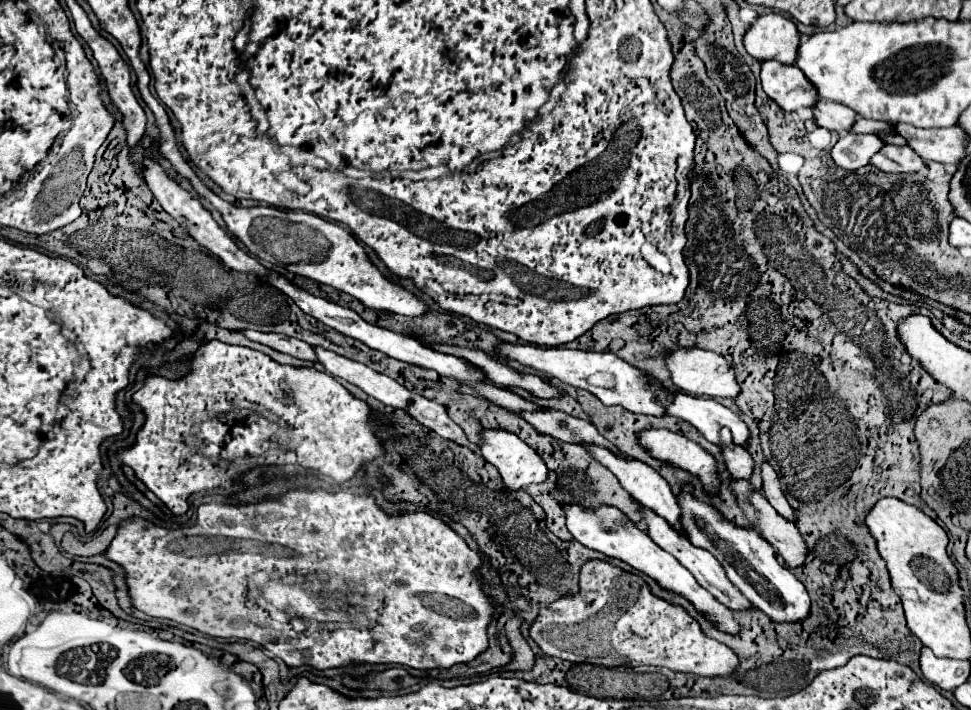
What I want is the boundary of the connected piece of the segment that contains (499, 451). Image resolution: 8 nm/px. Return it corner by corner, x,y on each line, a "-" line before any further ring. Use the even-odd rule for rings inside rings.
484,428
480,432
480,444
478,444
482,456
486,462
494,464
504,480
504,486
510,490
518,488
528,488
530,484
540,484
548,478
548,466
542,460
542,456
530,448
524,440
520,440
514,432
504,430
504,428

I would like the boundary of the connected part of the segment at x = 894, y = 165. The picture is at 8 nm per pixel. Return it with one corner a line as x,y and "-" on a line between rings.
884,146
872,156
870,164
884,172
920,172
926,174
928,166
922,156
918,156
910,146

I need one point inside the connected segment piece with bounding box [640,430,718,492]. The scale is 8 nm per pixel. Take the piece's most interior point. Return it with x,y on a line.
666,445

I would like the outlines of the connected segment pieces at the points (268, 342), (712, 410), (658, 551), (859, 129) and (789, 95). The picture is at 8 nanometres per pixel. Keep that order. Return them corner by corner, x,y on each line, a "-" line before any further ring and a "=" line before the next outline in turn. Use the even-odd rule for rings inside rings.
240,330
240,334
244,334
248,340
254,340
254,342
260,342
264,346
270,346
274,350
280,350
284,354
290,354
294,358
300,358
300,360
312,360
316,362
316,356
312,352
312,348
298,340
298,338
290,338
286,334
274,334
274,332
256,332
256,330
=
644,372
644,374
646,374
646,386
650,386
650,390
654,392
654,402
660,404
670,416
676,416
676,418
692,424
694,428
698,428
704,434
706,440
710,440
714,444
718,444
718,432
720,432
722,426
726,426
732,432
734,444
738,444
738,446
746,444
748,426
732,410
728,410
726,406
722,406
722,404
718,404
718,402
714,402
710,398
698,398
698,396
690,396
690,394
684,394
684,392
668,392
654,376
650,376
648,372
=
572,502
572,504
562,504
562,512
566,514
566,526
568,526
568,532
574,536
574,540
578,540
580,544
584,544
586,548
598,550
598,552
602,552
602,554
606,554
610,558
620,558
620,560
628,562
632,568
636,568
640,572
646,572
660,586
664,586
668,590
674,590
676,594
682,594
684,598
688,598
696,606
696,610
700,610
702,614
706,614
720,630
730,632
730,634
738,632
738,624
734,622
734,618
728,612
728,608
724,604
720,604
702,586
698,586
698,582
694,580
694,576
672,554
668,554
660,546
656,546
618,508
608,506
608,504
598,504
596,508
582,508
582,504
574,504
=
858,118
854,122
852,132
856,134
896,134
896,130
888,122
874,122
866,118
=
768,60
762,64
760,80
764,92
786,112
814,108
814,104
820,100
814,84
802,76
798,66
786,66
778,64
776,60

